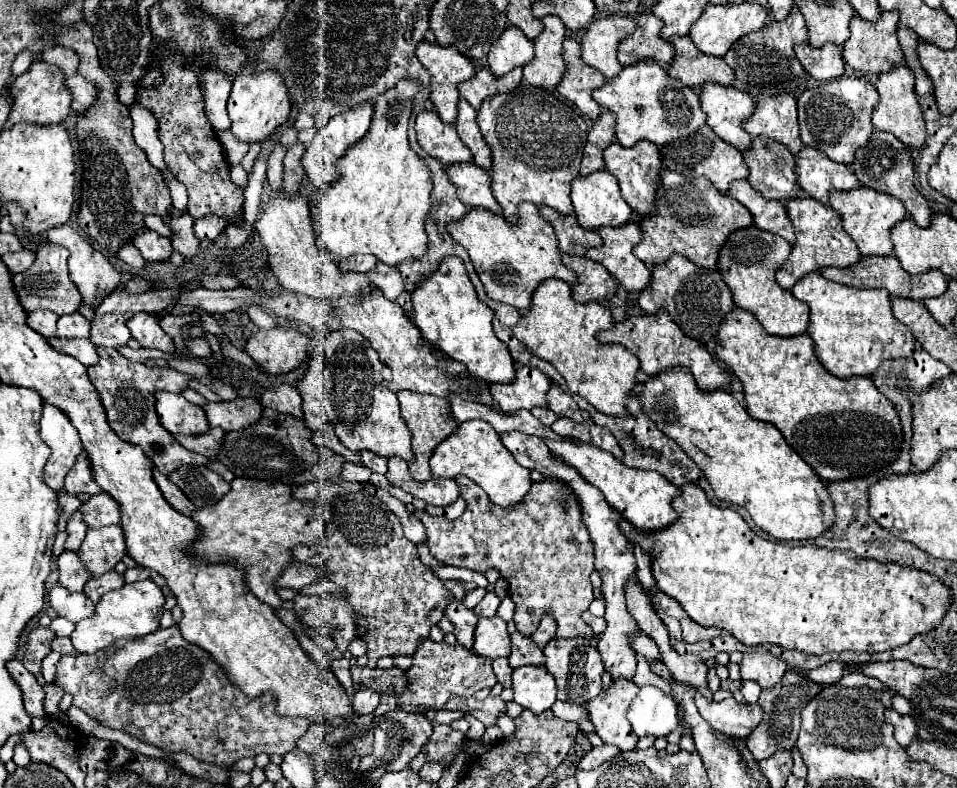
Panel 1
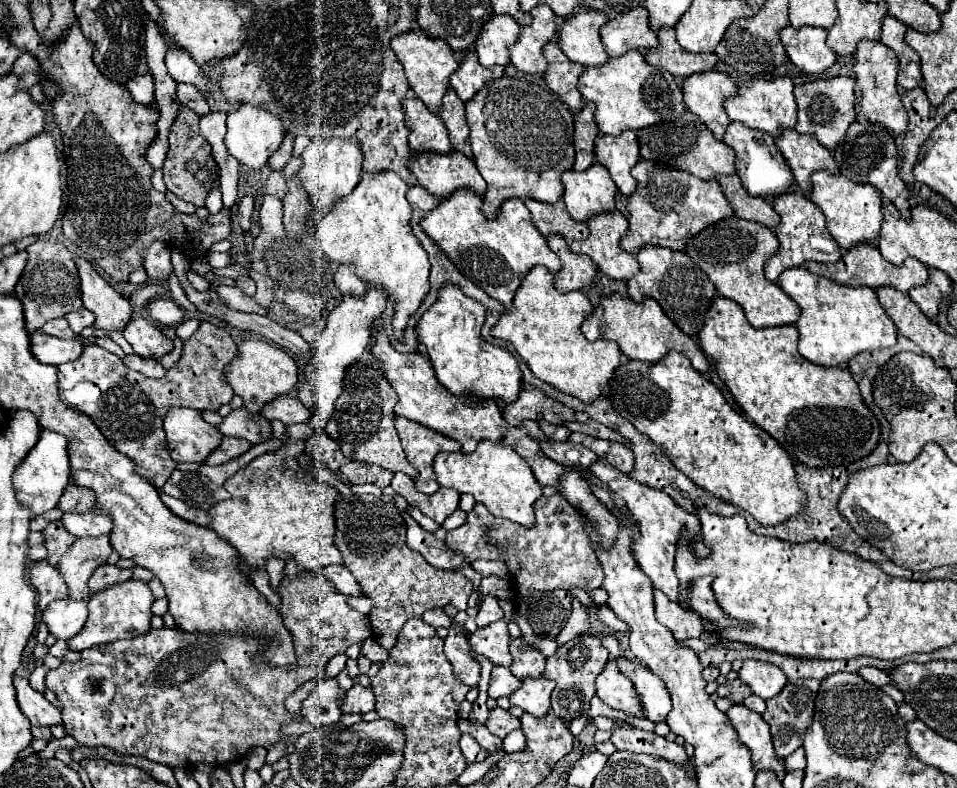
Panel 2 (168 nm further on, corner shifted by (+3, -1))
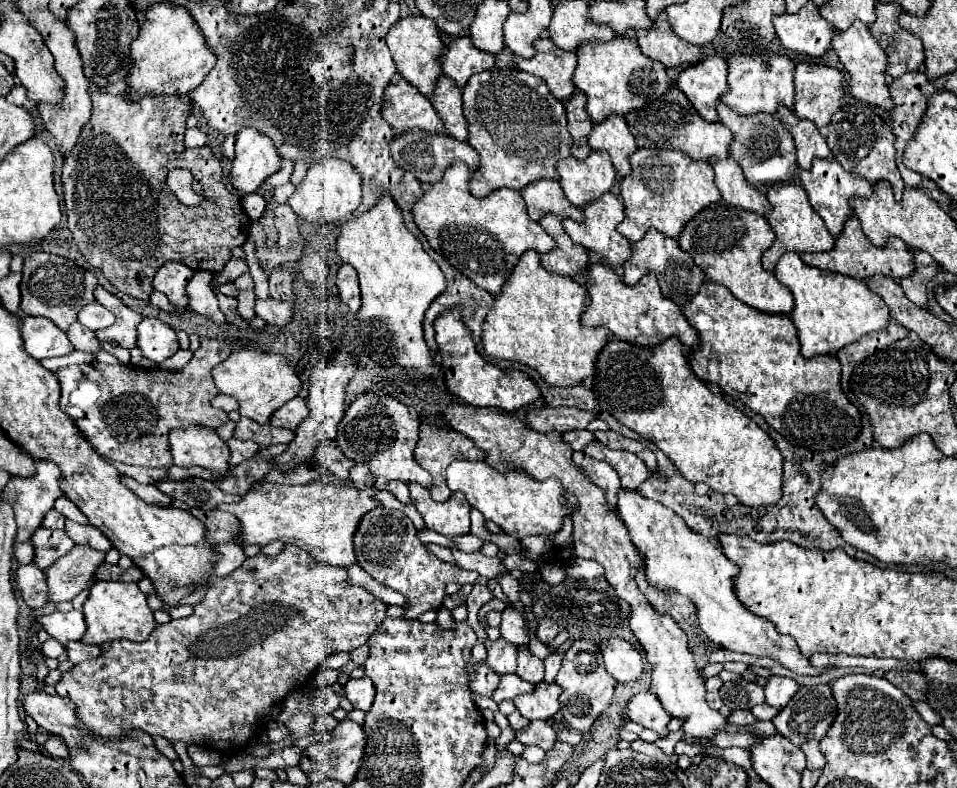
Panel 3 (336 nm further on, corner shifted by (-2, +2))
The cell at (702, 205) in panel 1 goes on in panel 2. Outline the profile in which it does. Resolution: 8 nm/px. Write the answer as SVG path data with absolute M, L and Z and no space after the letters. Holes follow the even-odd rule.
M644 159L634 165L632 177L638 181L638 187L632 197L628 197L630 225L626 235L620 239L620 247L628 253L634 253L648 243L674 251L684 251L688 235L696 235L696 231L702 231L708 223L716 223L732 215L732 209L728 207L728 201L724 201L716 179L704 181L692 173Z

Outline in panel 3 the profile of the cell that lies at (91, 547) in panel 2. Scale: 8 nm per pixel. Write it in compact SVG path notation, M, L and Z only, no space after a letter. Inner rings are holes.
M75 544L73 550L61 556L45 574L49 584L49 602L65 602L83 592L99 564L105 562L105 552Z

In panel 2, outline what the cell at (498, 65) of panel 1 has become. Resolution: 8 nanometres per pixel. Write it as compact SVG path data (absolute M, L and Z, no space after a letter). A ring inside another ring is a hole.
M492 15L492 19L482 27L474 47L478 61L484 67L492 65L508 65L508 45L516 41L520 25L510 15Z

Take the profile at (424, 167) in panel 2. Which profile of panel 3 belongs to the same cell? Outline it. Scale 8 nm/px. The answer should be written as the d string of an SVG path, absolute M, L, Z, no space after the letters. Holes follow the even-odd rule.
M413 130L413 132L405 132L401 136L395 136L391 140L391 156L403 170L413 172L419 182L429 184L429 186L433 186L433 184L437 184L437 180L441 180L441 176L445 174L445 168L449 168L449 164L453 164L453 160L465 162L473 172L479 168L479 154L467 142L459 142L447 134L443 136L443 134L431 134L431 132L421 132L421 130Z

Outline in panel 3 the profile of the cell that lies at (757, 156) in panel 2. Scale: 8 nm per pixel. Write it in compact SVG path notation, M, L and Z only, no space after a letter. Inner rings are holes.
M723 102L717 106L719 122L725 124L733 132L733 144L731 144L731 156L739 162L743 168L745 180L753 186L769 186L777 182L789 182L797 170L797 156L795 156L795 144L789 132L781 126L777 116L769 114L753 114L753 116L739 116Z

